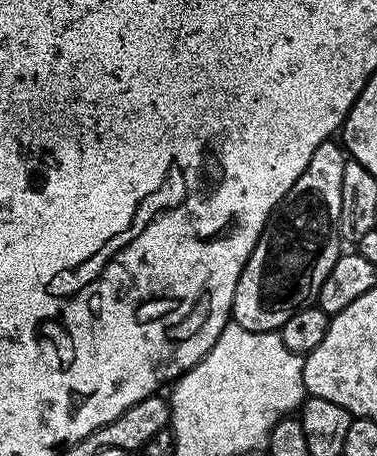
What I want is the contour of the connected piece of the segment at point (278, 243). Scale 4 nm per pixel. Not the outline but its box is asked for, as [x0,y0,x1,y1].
[231,139,347,332]

